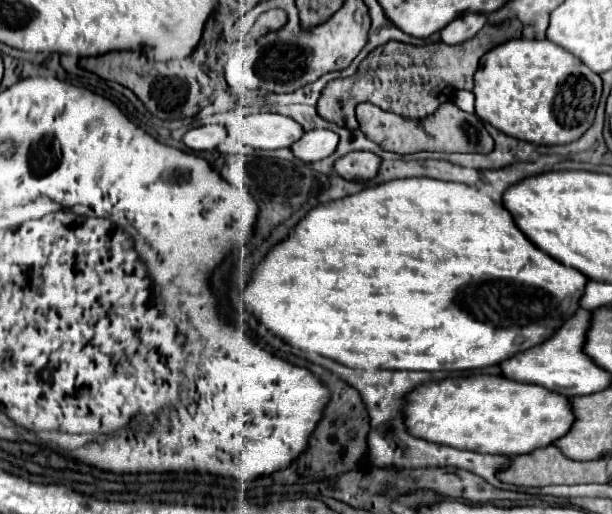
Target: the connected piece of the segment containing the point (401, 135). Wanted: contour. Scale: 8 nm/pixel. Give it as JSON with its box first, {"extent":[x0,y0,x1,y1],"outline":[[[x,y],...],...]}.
{"extent":[356,102,494,154],"outline":[[[454,102],[442,104],[432,116],[426,120],[408,120],[398,114],[380,110],[374,104],[358,104],[356,118],[360,130],[366,138],[376,142],[380,148],[386,148],[396,154],[414,154],[414,152],[480,152],[490,154],[494,150],[494,140],[484,128],[482,120],[476,114],[462,112]]]}

